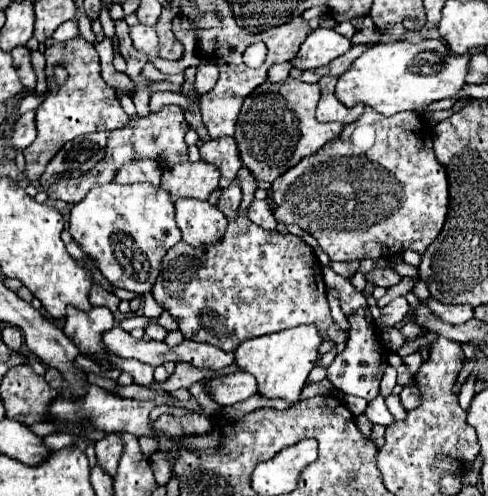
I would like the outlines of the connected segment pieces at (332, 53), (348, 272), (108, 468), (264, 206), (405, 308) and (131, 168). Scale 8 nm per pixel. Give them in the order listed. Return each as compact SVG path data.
M316 29L304 39L298 55L290 59L290 63L292 67L298 67L302 71L318 69L322 65L328 65L332 59L344 55L348 49L350 41L338 35L334 29Z
M351 261L351 262L332 262L330 265L331 269L337 274L351 279L359 268L360 261Z
M110 433L110 435L106 435L104 439L100 439L96 443L96 459L98 459L98 465L102 465L104 471L110 477L116 475L120 453L122 453L122 439L120 439L118 433Z
M254 201L250 211L248 211L248 217L256 225L260 225L264 229L276 229L276 225L278 225L278 221L274 219L274 213L272 213L272 207L270 207L268 201Z
M396 297L394 301L390 301L384 309L380 309L380 327L396 327L404 321L406 313L410 311L410 305L404 297Z
M136 159L128 165L124 165L118 175L116 183L130 185L130 183L150 183L152 187L160 187L160 177L162 177L162 167L158 161L152 159Z

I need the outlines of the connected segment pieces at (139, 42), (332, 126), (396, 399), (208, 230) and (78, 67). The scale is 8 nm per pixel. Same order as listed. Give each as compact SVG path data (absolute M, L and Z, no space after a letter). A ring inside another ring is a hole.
M134 25L130 27L130 39L134 41L134 47L138 51L144 51L148 55L148 61L158 57L158 35L154 31L154 27L146 27L146 25Z
M288 77L282 83L262 83L262 87L256 87L256 91L252 91L242 105L242 111L238 115L238 127L236 127L236 143L238 143L238 151L242 155L244 165L252 171L252 175L258 181L274 181L276 177L280 177L282 173L286 173L288 169L292 169L302 157L308 157L312 153L316 153L324 143L328 143L330 139L338 137L342 131L340 123L318 123L314 113L316 113L316 103L320 99L320 87L318 85L310 85L310 83L302 83L298 79Z
M391 394L386 398L386 405L395 420L404 420L407 417L407 411L403 408L399 395Z
M198 199L176 201L176 223L182 231L182 241L190 245L220 243L228 227L228 221L218 207Z
M70 39L70 41L46 41L46 77L48 77L48 89L46 99L36 109L36 129L38 135L30 147L24 149L26 157L26 177L36 181L44 173L50 159L62 149L62 145L78 135L94 133L94 131L114 131L118 127L124 127L128 123L128 115L124 113L116 93L106 87L106 83L100 77L100 57L92 43L86 39ZM56 63L62 63L70 77L66 85L58 87L52 79L52 67Z

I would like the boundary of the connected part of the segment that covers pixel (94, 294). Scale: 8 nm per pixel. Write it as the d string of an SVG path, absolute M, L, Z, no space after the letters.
M94 285L92 291L90 291L90 303L92 303L92 307L108 307L114 313L118 309L120 299L112 293L106 293L102 287Z

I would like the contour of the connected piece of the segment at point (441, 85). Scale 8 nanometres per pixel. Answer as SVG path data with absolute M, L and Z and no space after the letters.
M426 39L420 43L378 43L370 47L370 51L364 51L350 69L338 77L334 95L346 107L364 103L390 117L400 111L414 111L428 107L434 101L454 97L466 83L468 63L470 55L450 53L440 39Z

